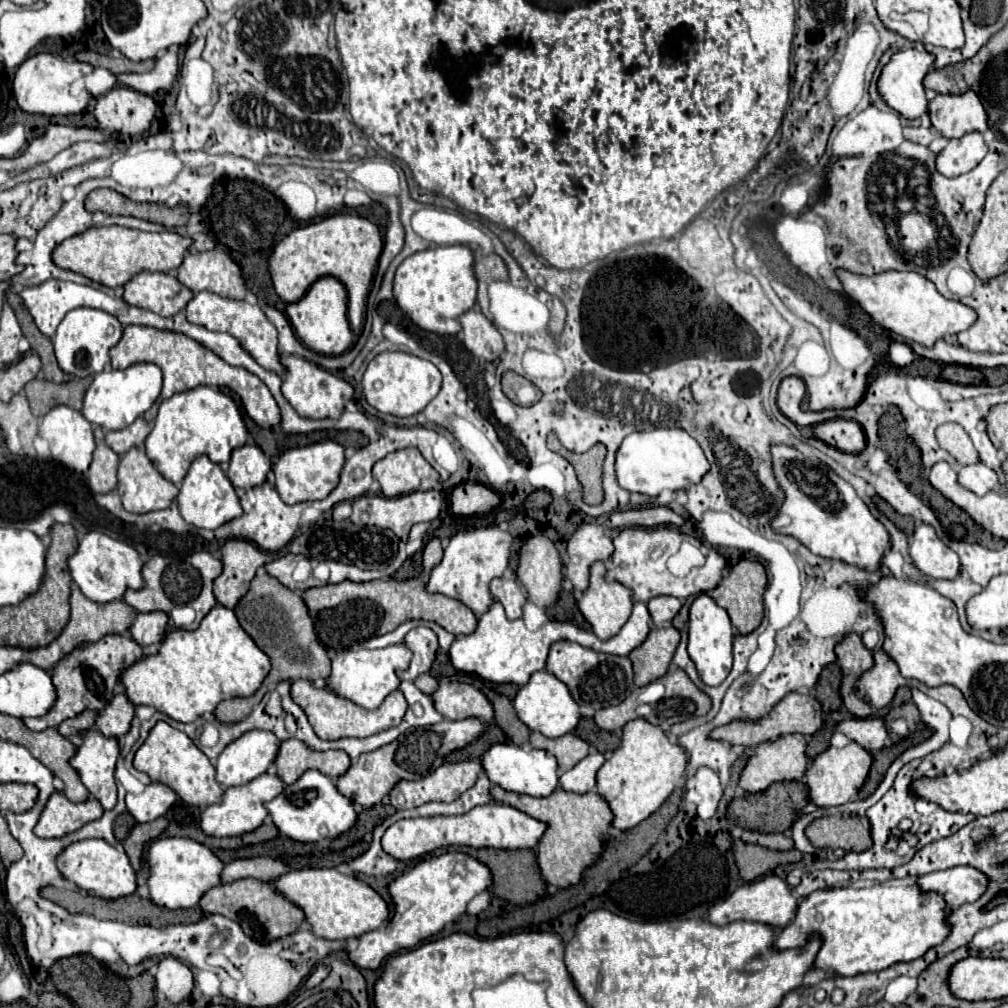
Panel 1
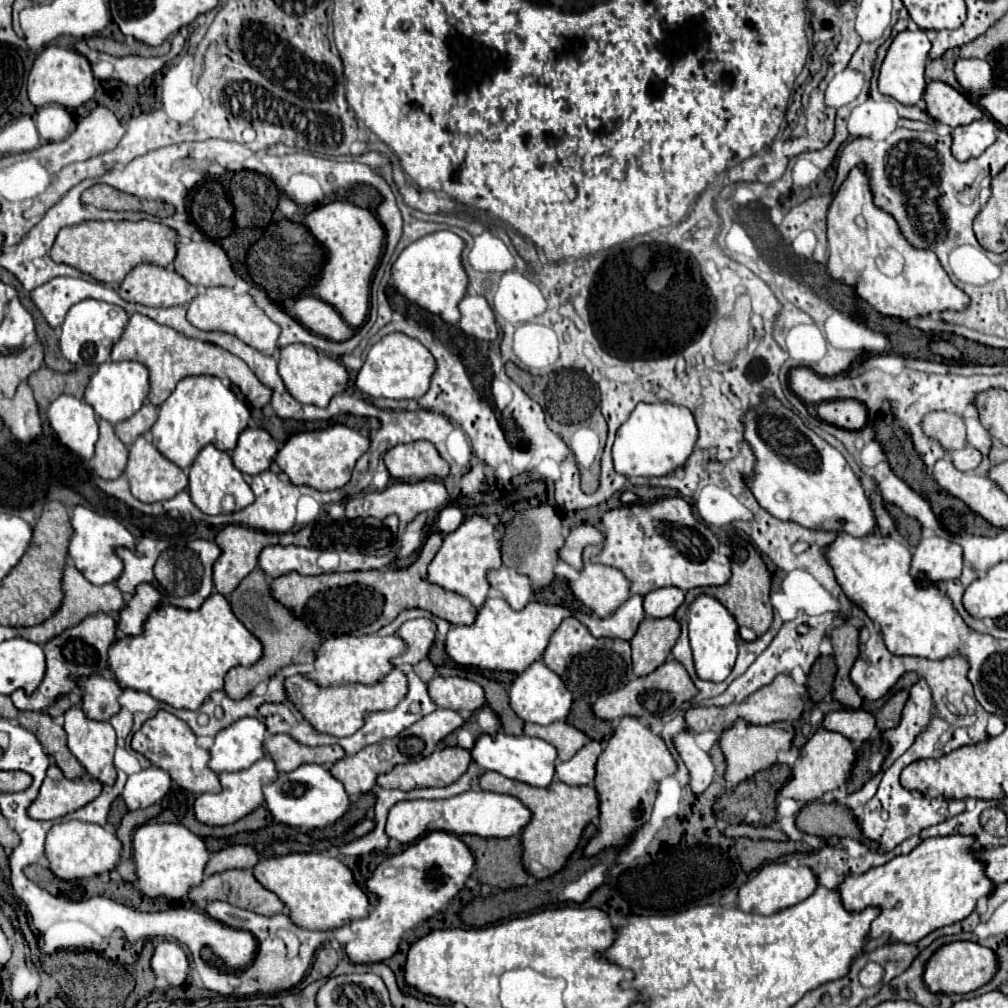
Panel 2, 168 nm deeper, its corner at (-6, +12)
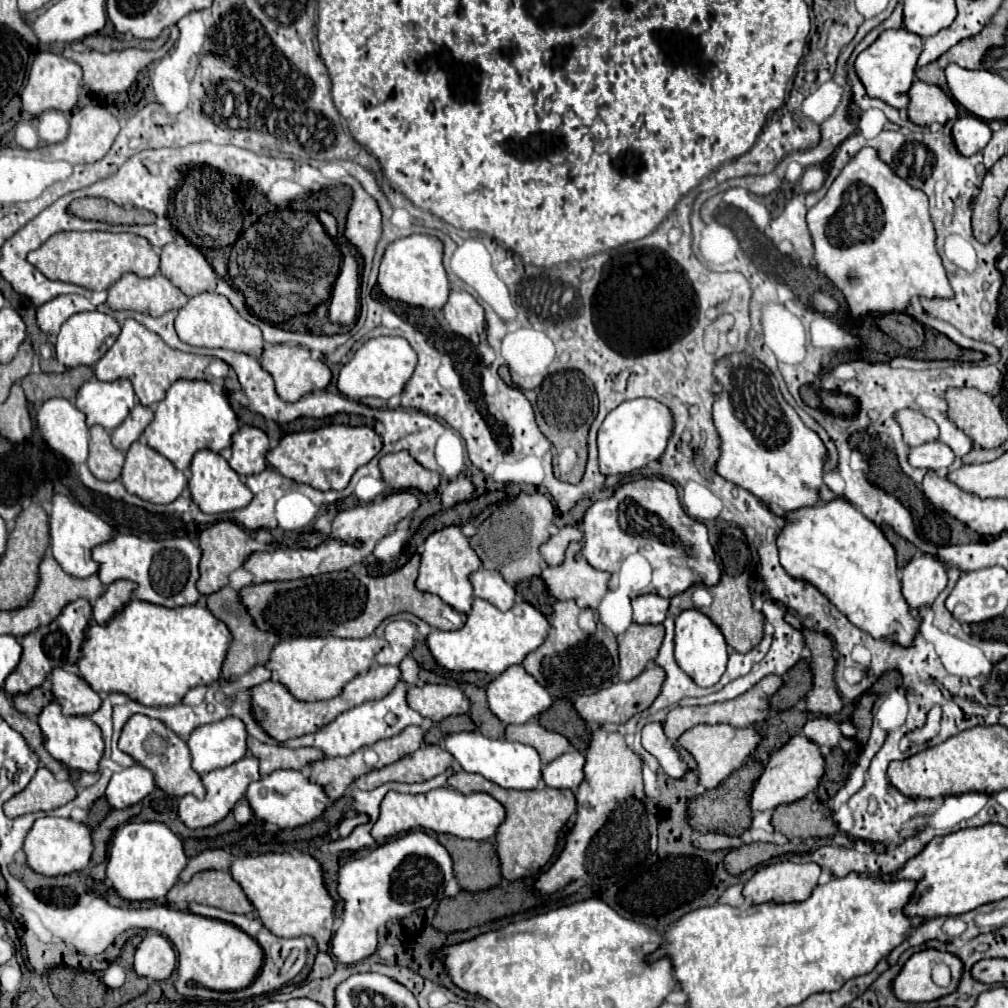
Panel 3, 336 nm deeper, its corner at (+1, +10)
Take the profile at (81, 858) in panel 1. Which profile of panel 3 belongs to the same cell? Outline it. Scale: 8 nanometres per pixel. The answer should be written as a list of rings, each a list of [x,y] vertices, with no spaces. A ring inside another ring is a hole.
[[[46,816],[34,822],[32,830],[26,836],[24,852],[28,858],[28,866],[42,876],[66,876],[72,872],[80,872],[88,866],[92,856],[92,834],[88,826],[76,824],[70,818]]]

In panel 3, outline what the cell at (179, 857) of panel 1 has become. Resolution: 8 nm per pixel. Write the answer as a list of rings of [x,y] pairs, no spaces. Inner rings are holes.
[[[126,822],[116,830],[108,846],[106,878],[126,900],[164,900],[168,890],[180,882],[180,870],[188,864],[182,840],[162,822]]]

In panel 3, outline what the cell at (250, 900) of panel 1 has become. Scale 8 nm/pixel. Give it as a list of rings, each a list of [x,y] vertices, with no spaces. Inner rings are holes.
[[[204,870],[196,874],[190,882],[178,882],[166,896],[170,906],[182,908],[188,902],[200,902],[208,906],[222,908],[232,914],[254,916],[256,908],[244,894],[242,886],[232,878],[230,872]]]

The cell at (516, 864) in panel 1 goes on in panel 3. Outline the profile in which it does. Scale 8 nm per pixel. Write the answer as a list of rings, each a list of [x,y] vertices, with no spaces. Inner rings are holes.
[[[432,834],[452,856],[454,876],[462,890],[480,892],[502,882],[500,860],[492,840],[462,840],[450,834]]]

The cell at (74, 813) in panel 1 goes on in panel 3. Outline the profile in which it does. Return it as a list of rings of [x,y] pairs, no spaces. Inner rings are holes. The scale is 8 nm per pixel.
[[[40,766],[30,784],[4,804],[8,818],[18,818],[30,812],[48,812],[76,798],[76,788],[70,780],[56,780],[54,774]]]

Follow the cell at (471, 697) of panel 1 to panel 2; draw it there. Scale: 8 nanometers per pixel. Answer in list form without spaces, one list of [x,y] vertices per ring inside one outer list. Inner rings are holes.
[[[437,676],[429,684],[429,696],[439,708],[449,708],[449,710],[479,710],[485,704],[485,694],[483,688],[467,678],[457,678],[457,676]]]

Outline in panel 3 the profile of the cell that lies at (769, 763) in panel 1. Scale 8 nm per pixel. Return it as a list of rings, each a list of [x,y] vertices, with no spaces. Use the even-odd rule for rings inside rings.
[[[698,724],[686,734],[680,736],[680,744],[696,758],[698,770],[700,770],[700,786],[704,788],[716,788],[722,784],[732,772],[736,772],[742,764],[746,764],[746,758],[752,758],[754,750],[764,740],[764,734],[758,728],[734,728],[728,724]]]

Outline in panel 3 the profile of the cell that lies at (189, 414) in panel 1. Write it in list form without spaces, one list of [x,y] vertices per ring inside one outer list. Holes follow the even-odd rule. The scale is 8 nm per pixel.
[[[176,380],[166,398],[158,402],[154,410],[154,420],[148,424],[144,438],[152,450],[168,458],[178,470],[186,470],[192,462],[192,456],[208,448],[212,452],[220,452],[230,448],[230,438],[238,430],[238,418],[228,404],[224,394],[214,392],[210,382],[206,380]]]

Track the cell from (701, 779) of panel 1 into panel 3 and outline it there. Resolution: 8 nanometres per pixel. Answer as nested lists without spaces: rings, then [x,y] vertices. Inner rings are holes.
[[[648,724],[644,728],[644,732],[642,732],[642,746],[650,754],[654,754],[658,758],[660,766],[664,768],[664,772],[668,776],[680,780],[688,772],[688,764],[680,756],[676,744],[666,738],[662,724]]]

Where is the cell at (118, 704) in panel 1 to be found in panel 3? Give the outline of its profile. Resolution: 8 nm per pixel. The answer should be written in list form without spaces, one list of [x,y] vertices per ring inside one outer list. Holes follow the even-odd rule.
[[[54,668],[50,674],[52,692],[62,706],[62,712],[68,716],[90,716],[102,706],[98,692],[88,686],[88,682],[64,668]]]

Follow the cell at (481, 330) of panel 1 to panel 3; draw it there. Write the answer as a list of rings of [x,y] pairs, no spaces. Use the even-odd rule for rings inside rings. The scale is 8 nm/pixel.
[[[452,290],[442,312],[444,312],[444,318],[450,324],[450,328],[464,338],[470,338],[472,334],[482,334],[486,328],[484,308],[468,292]]]

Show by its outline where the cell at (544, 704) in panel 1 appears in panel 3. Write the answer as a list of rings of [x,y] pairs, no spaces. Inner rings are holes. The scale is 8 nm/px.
[[[510,666],[506,672],[496,676],[488,688],[486,688],[490,710],[504,722],[504,724],[524,724],[530,720],[536,720],[544,710],[552,706],[552,696],[544,686],[540,686],[526,670],[524,666]]]

